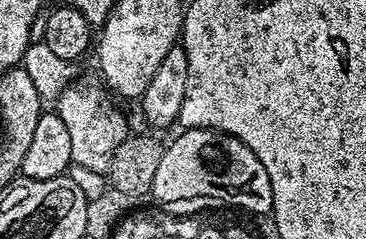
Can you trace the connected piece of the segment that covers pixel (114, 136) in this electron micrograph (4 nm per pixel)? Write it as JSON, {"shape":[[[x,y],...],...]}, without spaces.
{"shape":[[[78,78],[60,92],[54,110],[62,118],[66,130],[70,133],[71,160],[75,167],[80,166],[84,170],[100,172],[100,174],[107,173],[114,150],[130,135],[128,122],[115,102],[117,103],[113,95],[98,80],[96,82],[90,78],[86,80]]]}

